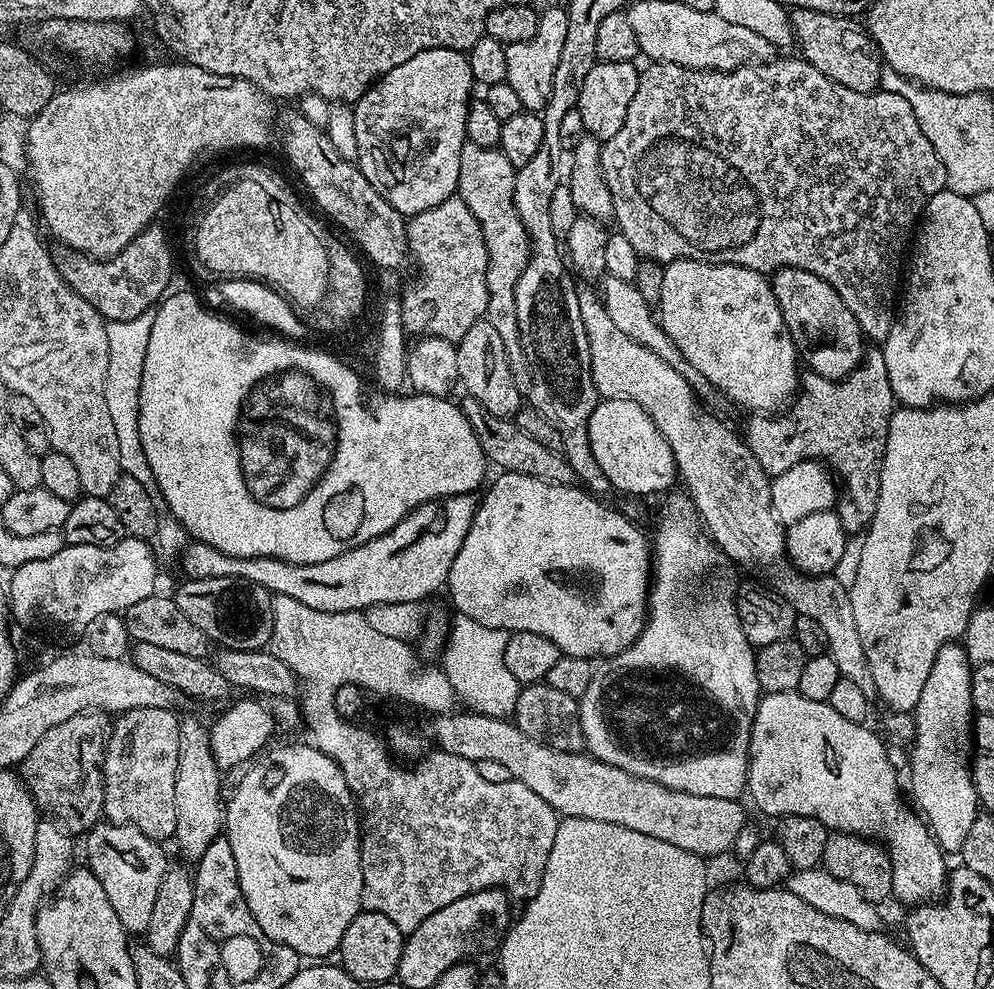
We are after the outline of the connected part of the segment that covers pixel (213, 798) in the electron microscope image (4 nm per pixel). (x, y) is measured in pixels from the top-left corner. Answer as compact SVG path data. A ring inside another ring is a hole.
M184 716L178 730L178 774L174 778L174 811L178 814L174 844L180 847L188 862L195 862L206 854L206 846L221 835L225 801L220 794L222 770L214 762L210 750L208 728L192 716Z

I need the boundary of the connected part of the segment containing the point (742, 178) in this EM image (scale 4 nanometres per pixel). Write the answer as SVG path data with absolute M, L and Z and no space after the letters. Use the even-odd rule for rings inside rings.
M803 58L776 59L746 64L732 72L699 72L677 64L655 62L641 71L638 90L634 93L634 102L630 102L630 110L626 110L622 130L618 130L614 138L603 141L600 149L602 174L606 178L606 186L610 186L610 194L614 194L615 227L643 259L656 260L665 266L673 260L701 260L707 264L733 264L765 274L771 274L778 268L797 268L818 274L818 278L830 282L838 298L850 306L850 314L854 314L865 337L872 342L883 342L898 315L896 287L902 284L900 263L906 260L904 247L907 244L909 247L910 237L930 198L945 191L946 166L942 166L942 158L938 158L934 146L930 146L930 138L922 134L922 126L918 126L918 118L914 118L910 102L906 102L902 94L883 90L846 90L846 86L838 86L838 82L814 70L814 66Z

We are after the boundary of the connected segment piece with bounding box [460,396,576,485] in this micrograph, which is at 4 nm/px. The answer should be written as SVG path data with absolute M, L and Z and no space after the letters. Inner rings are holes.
M468 396L464 400L460 404L463 413L466 414L475 437L478 438L478 444L482 448L484 456L493 467L496 465L497 469L501 471L526 474L530 478L538 478L547 484L571 485L576 480L574 470L563 452L555 452L542 446L540 442L530 438L530 434L519 430L513 419L490 414L477 399Z

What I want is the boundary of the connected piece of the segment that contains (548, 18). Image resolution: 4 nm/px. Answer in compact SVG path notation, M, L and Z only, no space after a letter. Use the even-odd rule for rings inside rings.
M567 7L543 9L534 38L526 42L514 42L506 47L506 82L514 89L514 94L518 94L518 102L523 111L543 113L546 102L550 102L554 69L558 66L562 45L566 43L567 21Z

